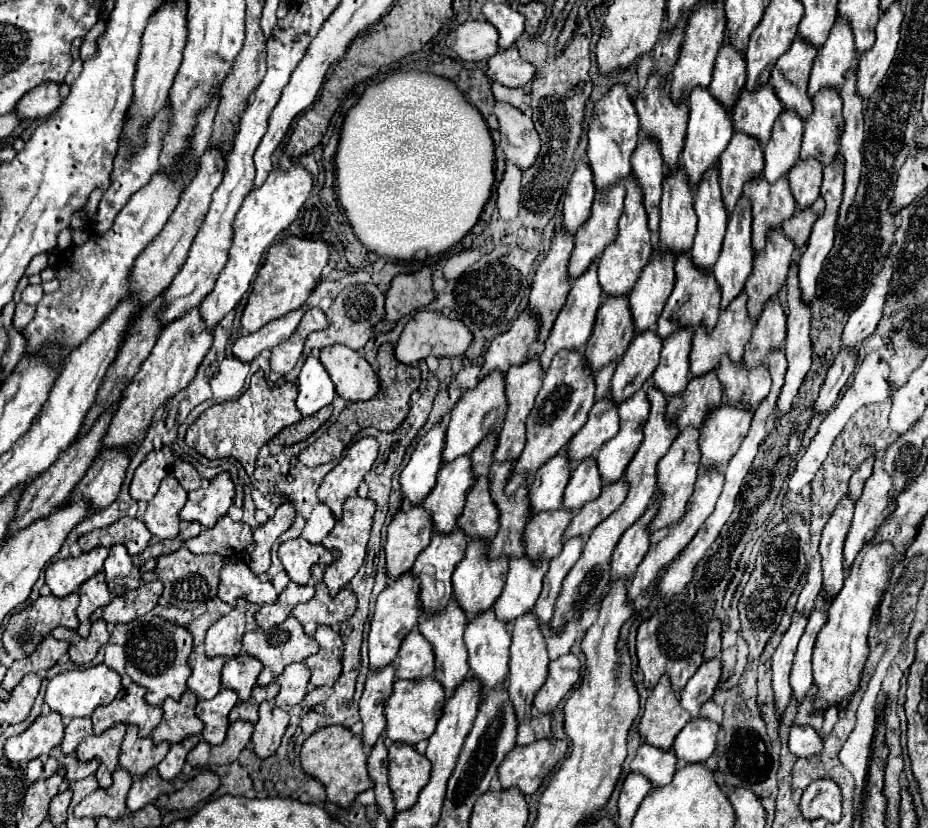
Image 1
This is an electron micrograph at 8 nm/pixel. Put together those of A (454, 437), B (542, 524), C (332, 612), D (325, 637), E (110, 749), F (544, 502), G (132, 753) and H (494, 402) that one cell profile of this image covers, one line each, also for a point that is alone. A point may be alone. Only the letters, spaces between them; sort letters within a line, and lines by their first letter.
A H
B
C
D
E
F
G

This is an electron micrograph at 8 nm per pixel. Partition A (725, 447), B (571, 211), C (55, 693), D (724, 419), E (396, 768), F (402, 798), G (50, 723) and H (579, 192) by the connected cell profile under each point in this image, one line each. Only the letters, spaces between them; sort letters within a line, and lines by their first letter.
A D
B H
C
E F
G

